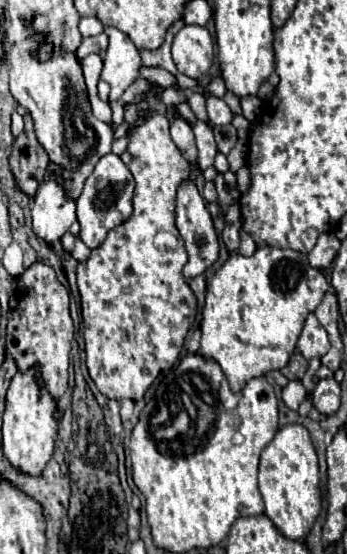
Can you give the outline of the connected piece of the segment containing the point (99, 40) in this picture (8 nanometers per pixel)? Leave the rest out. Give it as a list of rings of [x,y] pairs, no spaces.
[[[99,34],[99,36],[83,38],[81,46],[77,48],[77,56],[83,60],[87,54],[91,52],[101,52],[102,49],[107,48],[107,34]]]

